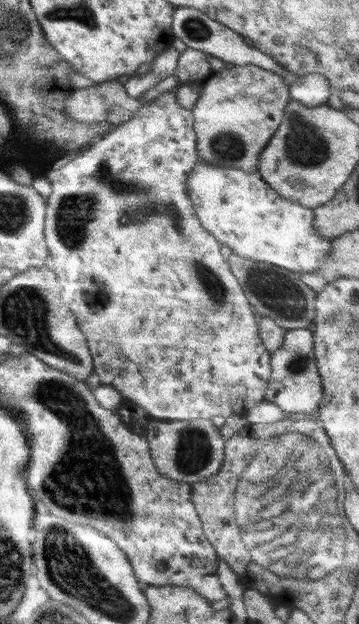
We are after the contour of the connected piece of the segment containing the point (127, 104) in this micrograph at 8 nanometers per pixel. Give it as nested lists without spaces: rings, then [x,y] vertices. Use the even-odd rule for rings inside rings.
[[[109,80],[94,87],[76,89],[69,99],[65,99],[65,112],[79,122],[95,124],[108,120],[107,109],[123,107],[135,111],[141,108],[145,101],[127,96],[123,80]]]

